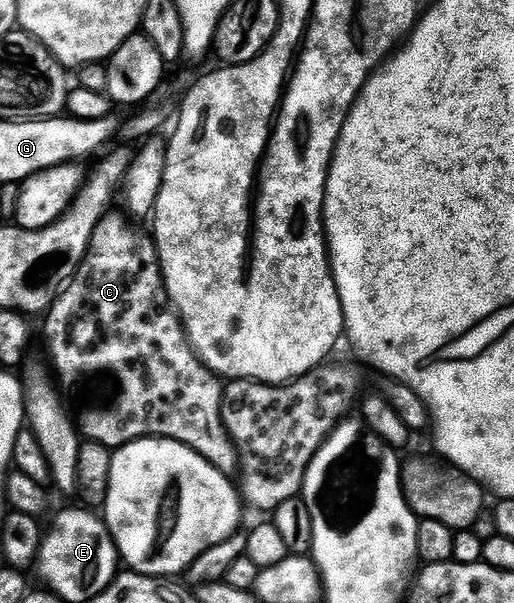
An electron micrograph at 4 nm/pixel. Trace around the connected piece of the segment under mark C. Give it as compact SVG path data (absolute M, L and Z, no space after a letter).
M108 211L97 223L93 231L93 239L89 239L89 247L85 259L79 264L79 270L67 283L66 289L59 294L55 304L51 306L46 314L47 320L47 349L51 352L50 364L55 364L54 372L57 374L58 384L62 392L69 398L73 406L73 420L82 436L89 441L99 441L108 449L114 451L120 445L127 445L131 441L140 441L142 437L162 437L169 441L180 441L182 445L189 446L193 451L197 451L207 460L210 465L217 467L227 477L234 478L240 472L241 462L239 460L239 450L232 441L227 424L223 422L223 391L224 382L208 367L204 365L200 357L191 348L187 340L187 331L183 328L182 321L179 320L178 313L169 311L167 300L167 289L163 285L163 272L159 266L159 252L155 246L155 238L150 232L147 233L137 226L131 225L132 218L126 212L114 213Z

